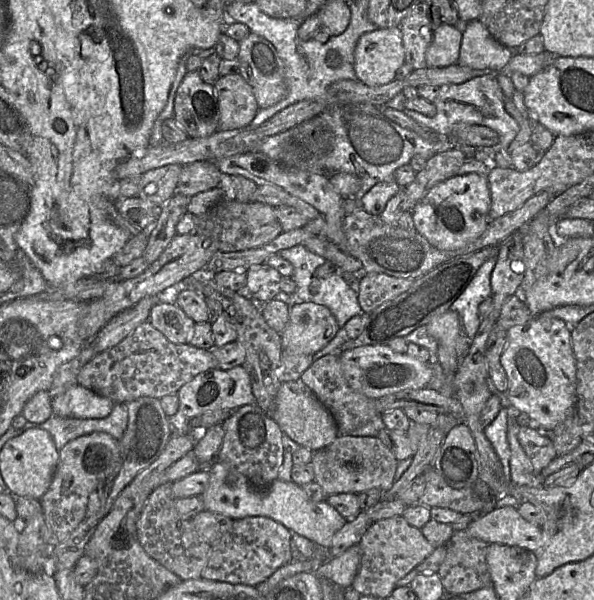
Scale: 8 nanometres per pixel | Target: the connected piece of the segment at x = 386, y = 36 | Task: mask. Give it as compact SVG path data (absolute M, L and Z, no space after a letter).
M400 27L381 28L364 33L354 51L354 69L358 80L368 86L392 82L405 62Z

